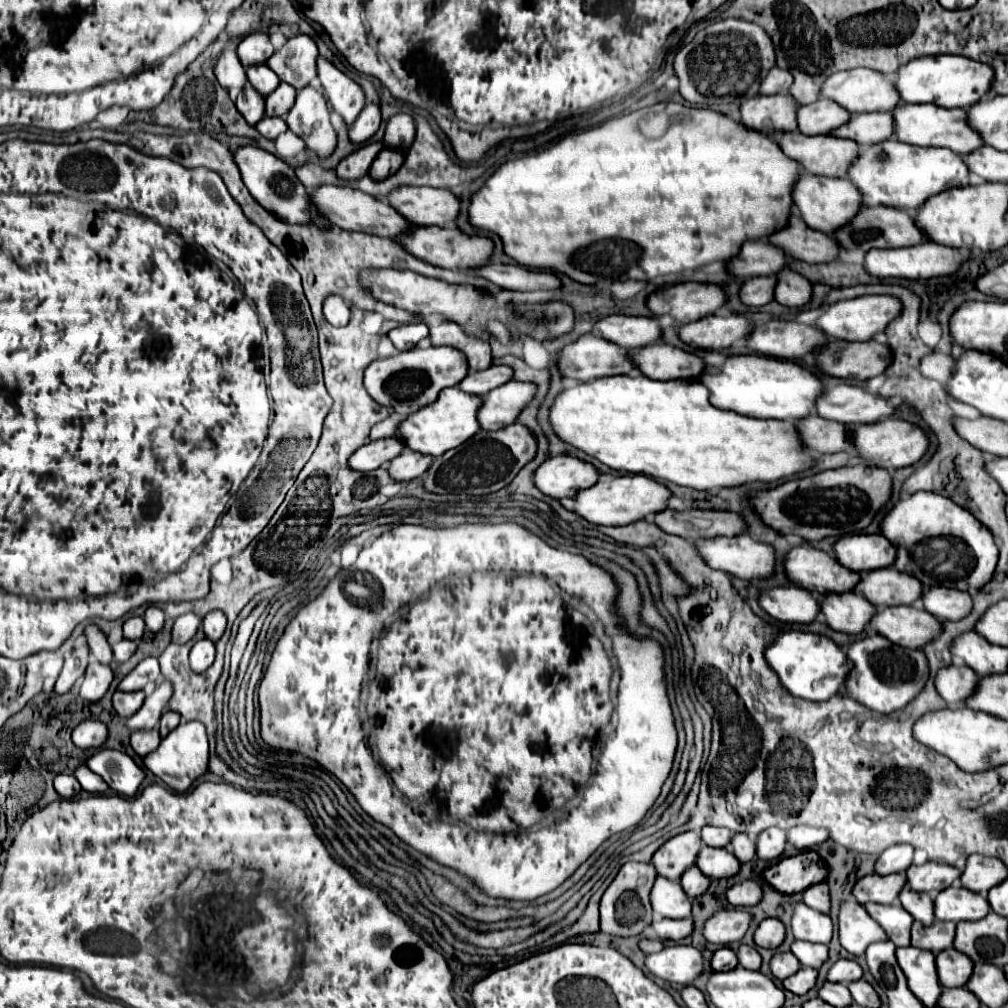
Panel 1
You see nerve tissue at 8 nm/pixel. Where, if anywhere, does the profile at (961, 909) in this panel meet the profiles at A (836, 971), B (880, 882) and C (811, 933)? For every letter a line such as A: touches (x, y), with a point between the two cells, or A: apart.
A: apart
B: apart
C: apart

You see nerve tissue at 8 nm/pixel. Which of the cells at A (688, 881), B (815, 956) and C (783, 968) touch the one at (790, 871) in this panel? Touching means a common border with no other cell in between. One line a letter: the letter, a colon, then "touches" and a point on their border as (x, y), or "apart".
A: apart
B: apart
C: apart

